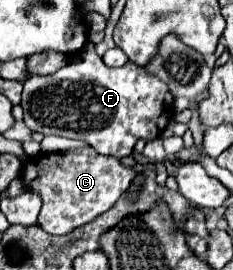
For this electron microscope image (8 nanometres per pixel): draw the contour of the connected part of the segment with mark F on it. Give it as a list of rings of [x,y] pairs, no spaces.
[[[88,42],[88,46],[82,50],[80,60],[66,64],[64,68],[60,68],[58,72],[50,76],[30,76],[24,82],[20,104],[24,108],[24,124],[32,132],[86,140],[100,154],[114,156],[114,158],[130,156],[138,138],[144,138],[144,140],[158,138],[164,126],[168,124],[170,116],[174,114],[174,112],[168,112],[172,108],[172,96],[168,92],[168,86],[162,80],[148,74],[142,66],[134,66],[132,62],[126,62],[120,68],[106,66],[102,58],[96,54],[92,42]]]

